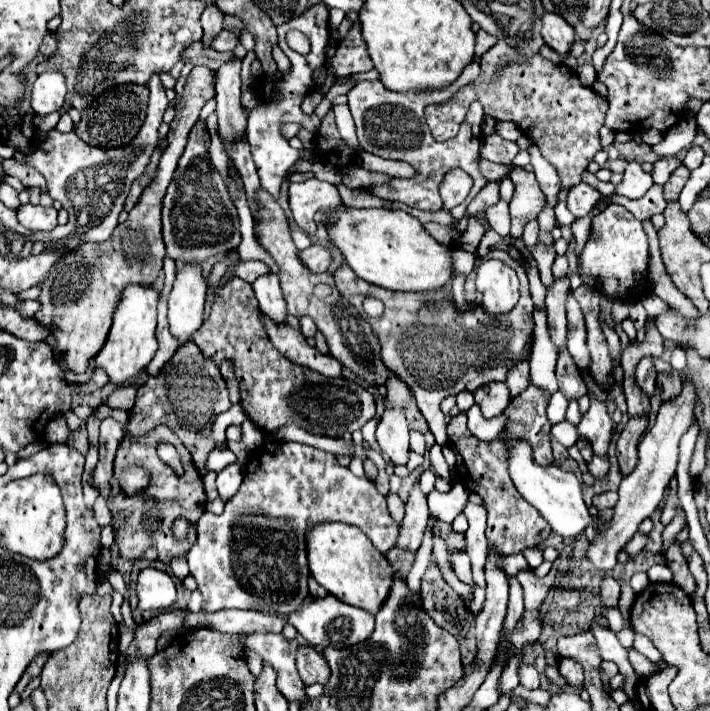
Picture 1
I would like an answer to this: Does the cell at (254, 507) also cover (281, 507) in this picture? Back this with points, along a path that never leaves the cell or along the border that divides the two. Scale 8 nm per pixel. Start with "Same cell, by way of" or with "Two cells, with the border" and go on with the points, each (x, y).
Same cell, by way of (270, 511)

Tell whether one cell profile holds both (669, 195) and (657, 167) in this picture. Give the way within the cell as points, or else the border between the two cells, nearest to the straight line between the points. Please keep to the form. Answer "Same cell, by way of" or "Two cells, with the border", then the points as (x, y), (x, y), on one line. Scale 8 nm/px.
Two cells, with the border (663, 187), (666, 185), (666, 182), (668, 182), (669, 177), (680, 166), (683, 165)

